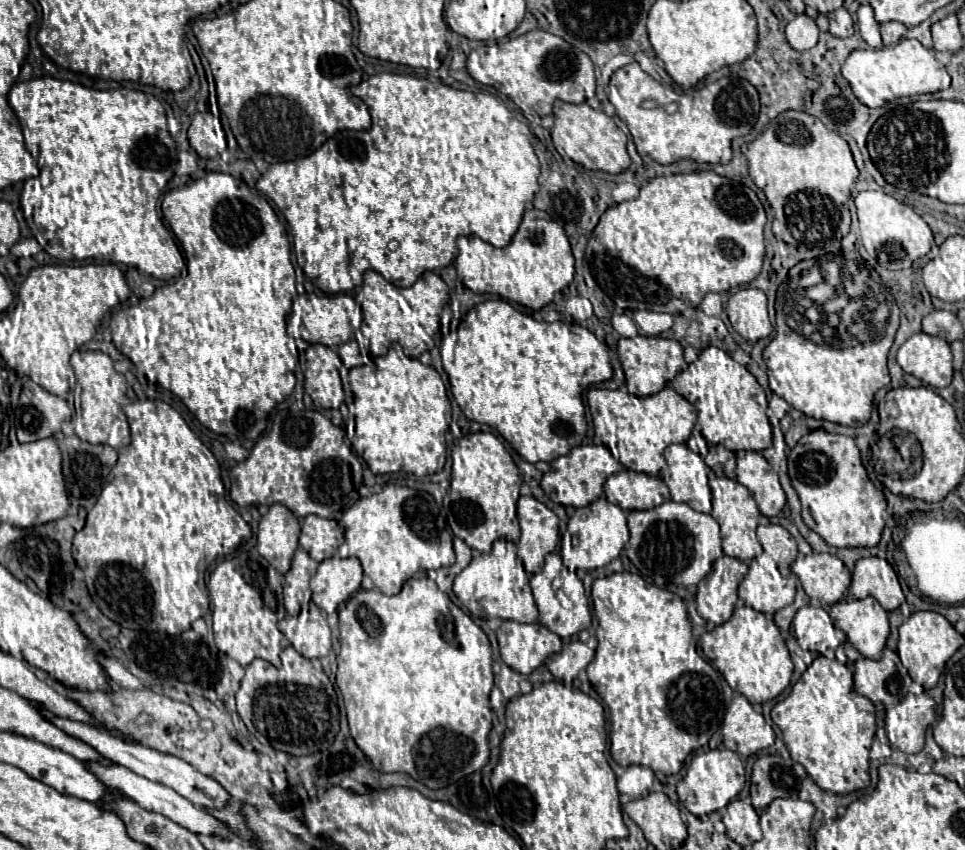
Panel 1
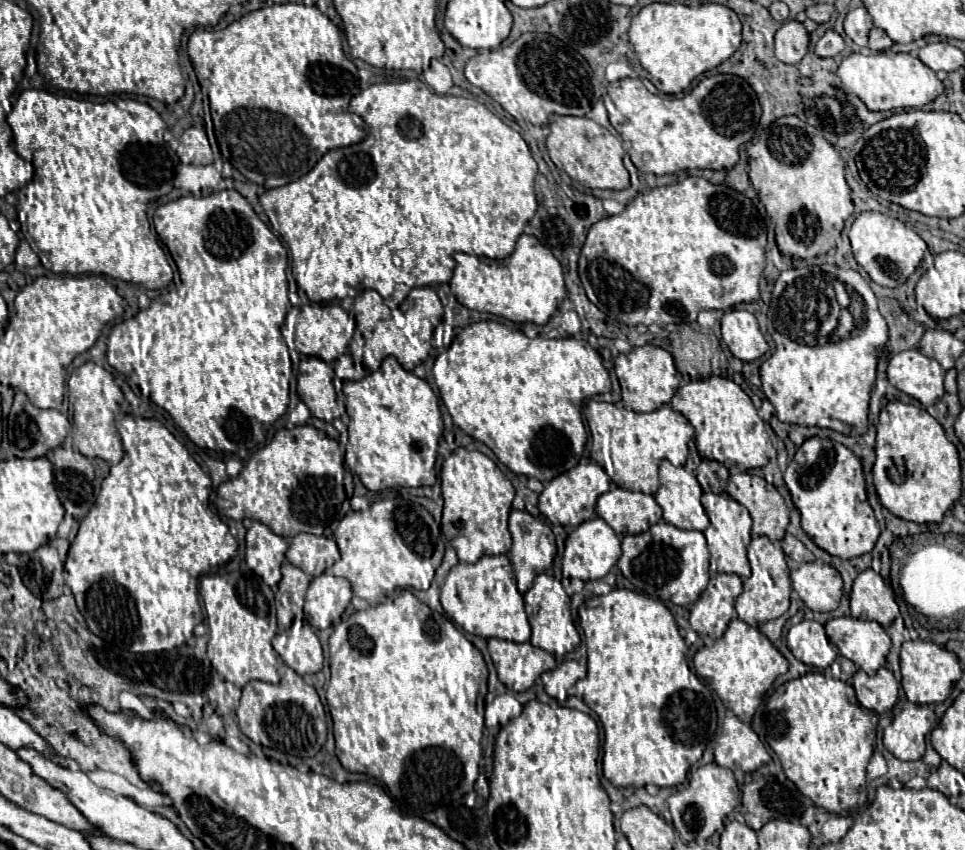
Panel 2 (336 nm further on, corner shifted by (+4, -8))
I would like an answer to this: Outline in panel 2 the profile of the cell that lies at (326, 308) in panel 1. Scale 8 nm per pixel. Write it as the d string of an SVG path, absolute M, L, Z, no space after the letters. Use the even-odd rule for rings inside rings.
M312 303L303 307L293 307L288 313L281 332L289 350L296 350L310 357L318 357L326 363L332 363L340 355L344 355L353 337L356 322L340 305Z

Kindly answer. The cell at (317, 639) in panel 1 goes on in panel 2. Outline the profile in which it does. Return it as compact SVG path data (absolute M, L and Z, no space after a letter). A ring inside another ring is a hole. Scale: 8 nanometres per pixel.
M298 619L292 623L290 629L280 631L272 640L272 646L276 653L282 657L282 661L292 667L298 675L308 675L308 673L318 673L322 669L322 647L308 625L308 621Z

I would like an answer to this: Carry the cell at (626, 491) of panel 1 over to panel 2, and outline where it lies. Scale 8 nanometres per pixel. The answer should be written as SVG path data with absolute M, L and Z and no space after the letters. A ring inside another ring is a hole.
M612 489L598 497L596 513L618 535L638 535L662 521L662 509L652 495Z

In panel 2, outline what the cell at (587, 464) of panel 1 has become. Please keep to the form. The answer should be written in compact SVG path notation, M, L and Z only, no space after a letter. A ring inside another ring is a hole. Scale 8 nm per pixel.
M578 463L574 469L558 475L550 483L546 483L544 491L540 493L538 509L540 513L554 525L580 525L594 517L596 499L610 489L610 477L598 463Z

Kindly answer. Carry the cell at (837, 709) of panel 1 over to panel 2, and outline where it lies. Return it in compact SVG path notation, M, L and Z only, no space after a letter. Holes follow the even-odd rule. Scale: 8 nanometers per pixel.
M806 673L780 685L766 703L766 741L778 755L786 777L820 809L842 813L866 805L866 767L872 757L876 739L876 723L872 713L860 707L852 685L824 677L822 673Z

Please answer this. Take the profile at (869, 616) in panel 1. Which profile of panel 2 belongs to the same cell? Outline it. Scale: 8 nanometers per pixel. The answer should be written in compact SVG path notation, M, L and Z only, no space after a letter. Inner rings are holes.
M854 617L830 619L826 623L826 635L838 647L842 657L850 659L868 675L874 675L886 663L892 643L880 623Z

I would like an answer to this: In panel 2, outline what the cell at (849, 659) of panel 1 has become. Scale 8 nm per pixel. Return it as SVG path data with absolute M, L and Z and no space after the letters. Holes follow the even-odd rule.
M838 657L830 666L830 670L832 676L841 681L850 681L850 679L852 679L852 675L858 671L858 669L856 669L856 665L844 657Z

